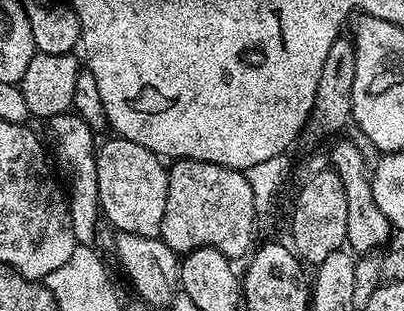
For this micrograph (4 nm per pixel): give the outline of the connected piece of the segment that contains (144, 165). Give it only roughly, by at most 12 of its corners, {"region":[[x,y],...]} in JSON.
{"region":[[115,135],[95,155],[102,216],[159,237],[168,166]]}

